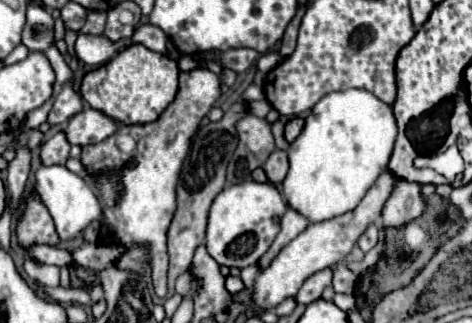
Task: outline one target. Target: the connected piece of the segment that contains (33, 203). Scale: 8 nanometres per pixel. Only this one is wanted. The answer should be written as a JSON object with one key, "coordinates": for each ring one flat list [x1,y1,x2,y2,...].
{"coordinates":[[36,192,24,200,24,212,16,224,16,240,26,250,34,244,56,246,60,242,52,216]]}

